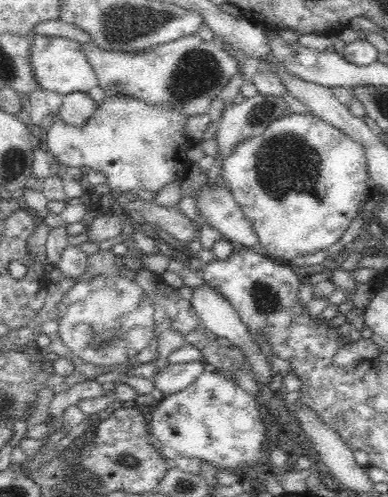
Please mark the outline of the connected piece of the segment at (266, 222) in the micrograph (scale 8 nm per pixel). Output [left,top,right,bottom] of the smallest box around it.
[221,111,372,260]

